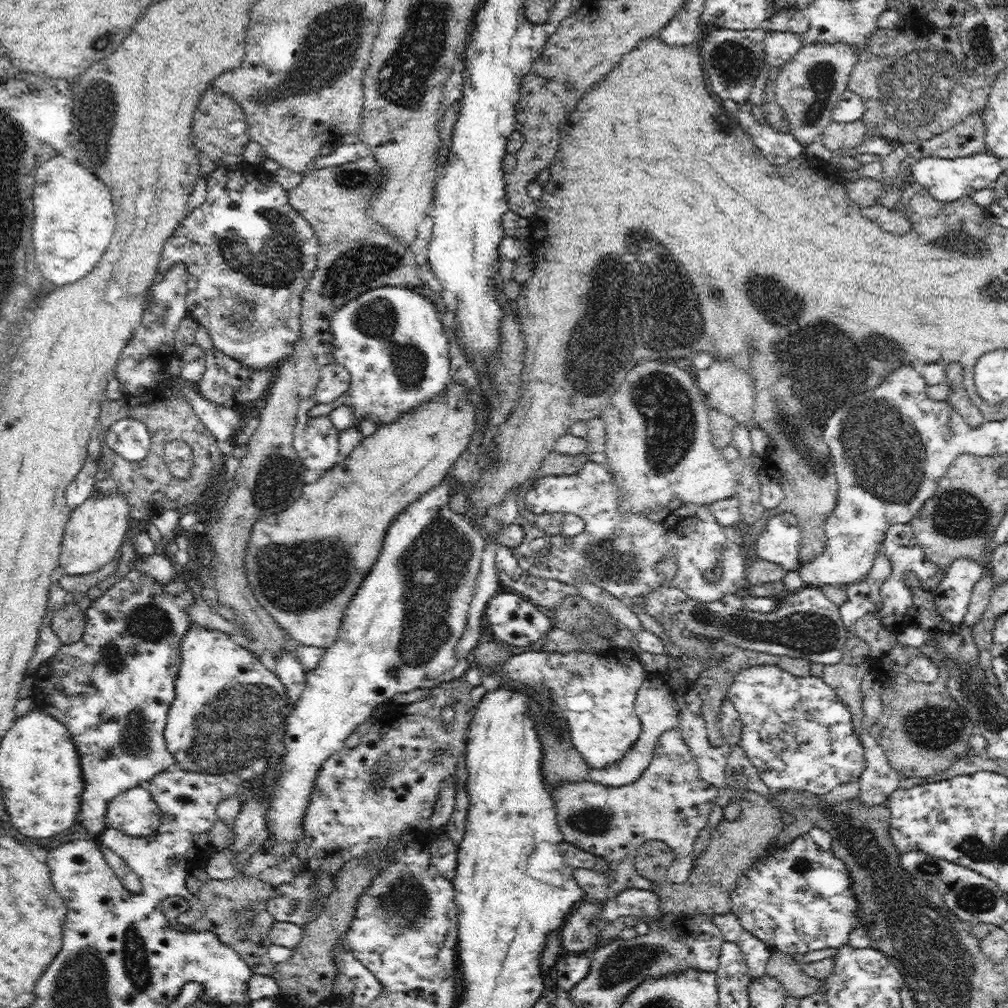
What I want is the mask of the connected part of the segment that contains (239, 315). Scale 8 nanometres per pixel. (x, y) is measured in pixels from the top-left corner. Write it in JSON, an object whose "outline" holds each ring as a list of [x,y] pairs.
{"outline":[[[245,160],[235,165],[217,164],[216,168],[207,176],[206,184],[208,194],[204,204],[188,211],[187,217],[174,230],[172,238],[166,239],[164,242],[156,279],[160,280],[166,270],[172,268],[176,262],[184,263],[187,270],[187,314],[208,331],[213,346],[230,356],[235,362],[248,366],[249,370],[264,370],[270,366],[277,370],[286,358],[290,358],[290,354],[294,352],[295,342],[300,340],[300,334],[302,334],[302,327],[300,327],[302,294],[317,267],[318,239],[310,223],[290,205],[287,190],[276,181],[272,172],[264,169],[262,164],[250,164]]]}

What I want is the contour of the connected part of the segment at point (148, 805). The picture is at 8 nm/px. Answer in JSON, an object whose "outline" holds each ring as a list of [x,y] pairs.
{"outline":[[[146,785],[120,793],[108,805],[106,828],[119,830],[122,835],[144,838],[160,826],[161,811]]]}

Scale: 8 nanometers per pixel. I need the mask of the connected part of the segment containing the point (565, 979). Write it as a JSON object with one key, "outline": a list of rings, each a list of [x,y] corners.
{"outline":[[[564,954],[553,967],[552,981],[570,992],[588,974],[590,959],[583,954]]]}

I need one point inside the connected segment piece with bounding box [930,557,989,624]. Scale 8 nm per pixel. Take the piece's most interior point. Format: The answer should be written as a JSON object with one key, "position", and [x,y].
{"position":[953,594]}

